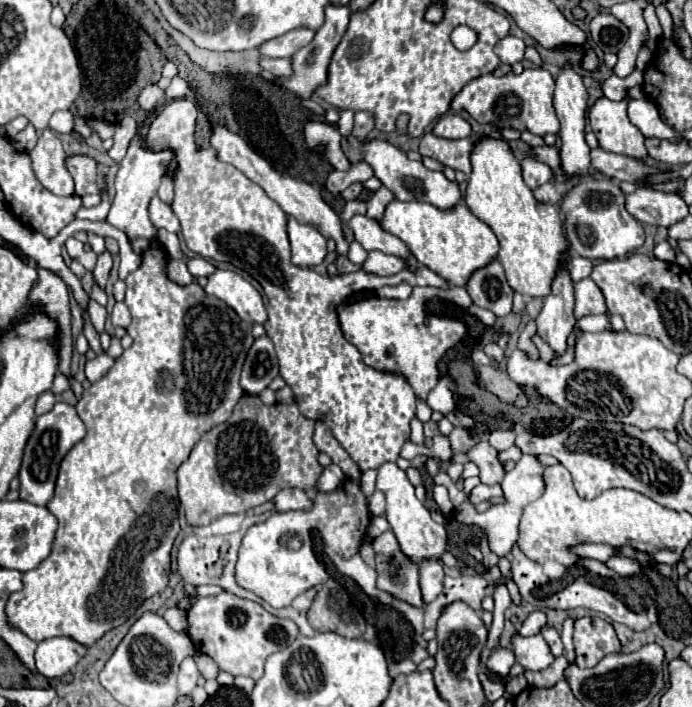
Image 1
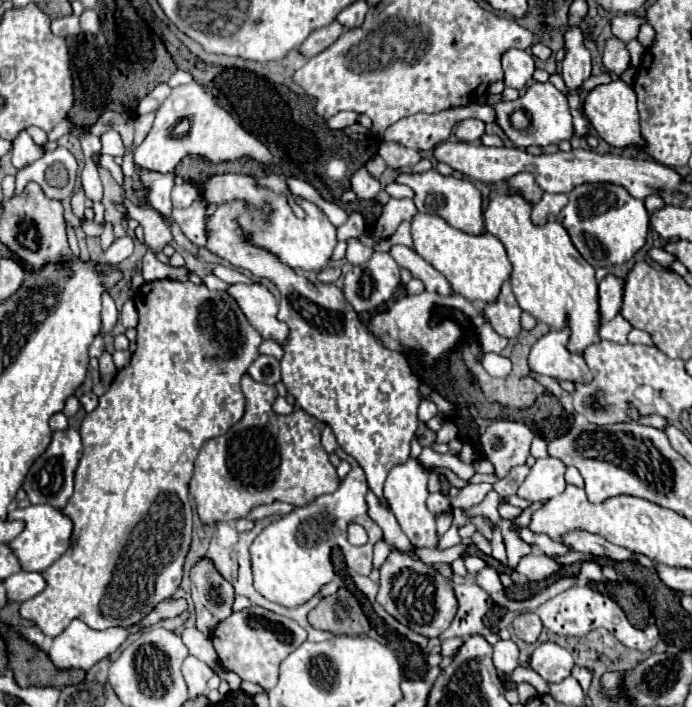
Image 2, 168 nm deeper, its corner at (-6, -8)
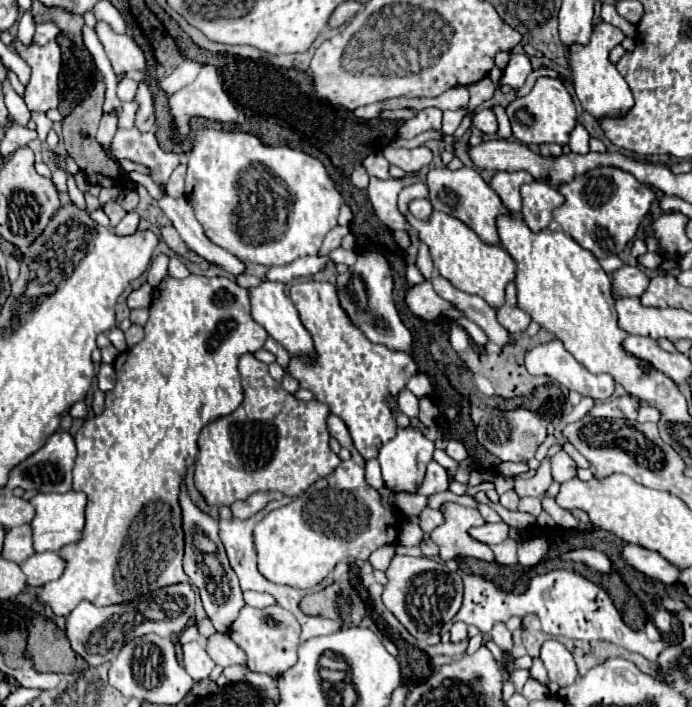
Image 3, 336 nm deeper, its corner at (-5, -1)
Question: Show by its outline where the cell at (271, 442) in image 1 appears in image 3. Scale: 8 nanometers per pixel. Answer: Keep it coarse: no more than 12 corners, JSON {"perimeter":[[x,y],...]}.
{"perimeter":[[253,355],[245,401],[199,435],[207,505],[303,495],[341,459],[329,407]]}

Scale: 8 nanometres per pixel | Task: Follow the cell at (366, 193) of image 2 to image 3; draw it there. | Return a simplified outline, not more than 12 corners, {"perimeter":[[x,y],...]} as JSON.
{"perimeter":[[381,153],[363,159],[369,177],[389,179],[389,163]]}

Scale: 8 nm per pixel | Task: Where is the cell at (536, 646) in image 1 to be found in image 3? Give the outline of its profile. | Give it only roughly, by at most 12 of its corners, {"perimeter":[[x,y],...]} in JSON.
{"perimeter":[[557,639],[541,645],[539,659],[549,679],[565,687],[575,683],[571,651]]}

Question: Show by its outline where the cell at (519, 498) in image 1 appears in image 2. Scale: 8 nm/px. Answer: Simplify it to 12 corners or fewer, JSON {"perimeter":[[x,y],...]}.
{"perimeter":[[536,460],[518,488],[526,500],[550,500],[564,492],[566,466]]}

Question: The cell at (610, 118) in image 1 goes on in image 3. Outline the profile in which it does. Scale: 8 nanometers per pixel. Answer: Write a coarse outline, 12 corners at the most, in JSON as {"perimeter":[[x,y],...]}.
{"perimeter":[[599,23],[569,47],[579,103],[597,119],[625,117],[633,95],[609,51],[623,31]]}

